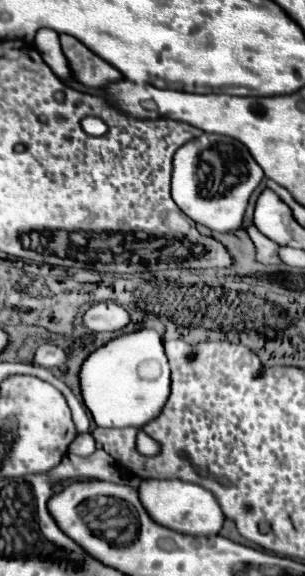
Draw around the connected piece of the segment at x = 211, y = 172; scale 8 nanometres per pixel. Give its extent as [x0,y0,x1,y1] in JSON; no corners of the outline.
[171,134,261,234]

